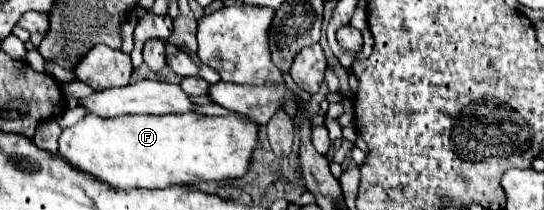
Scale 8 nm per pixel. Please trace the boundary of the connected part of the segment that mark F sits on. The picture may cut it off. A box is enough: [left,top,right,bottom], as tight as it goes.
[58,113,258,189]

